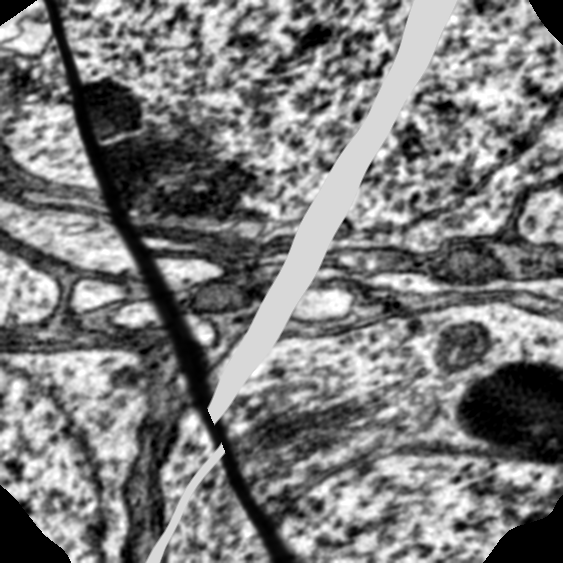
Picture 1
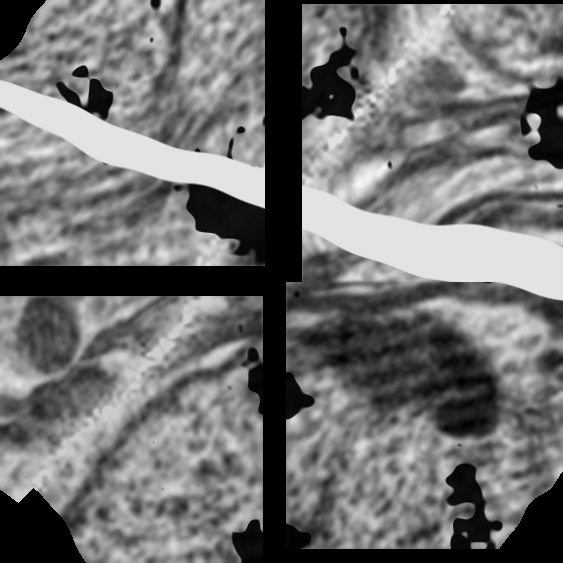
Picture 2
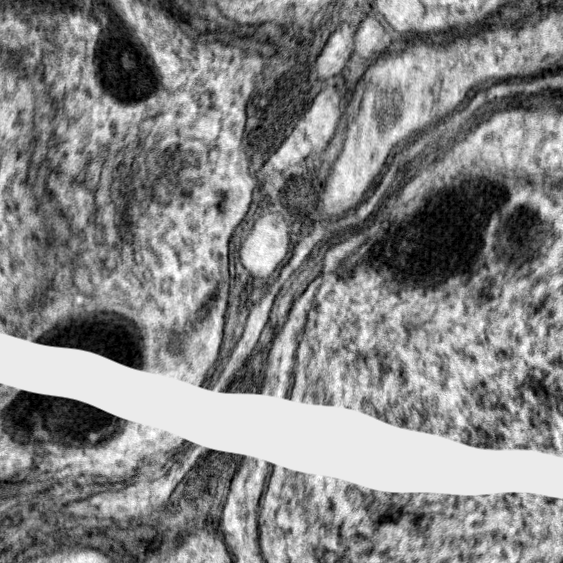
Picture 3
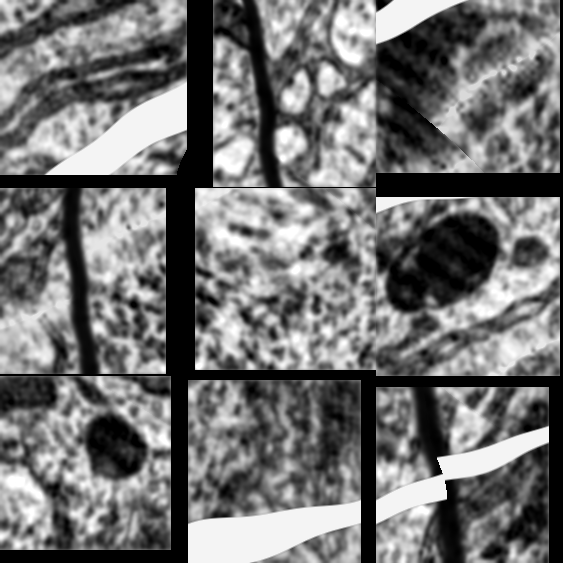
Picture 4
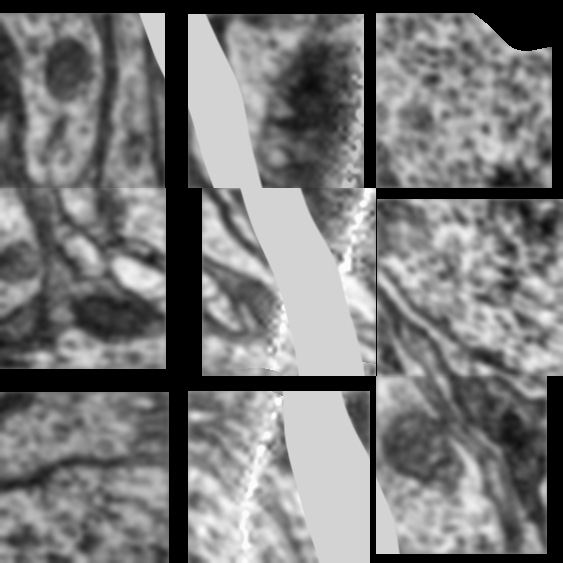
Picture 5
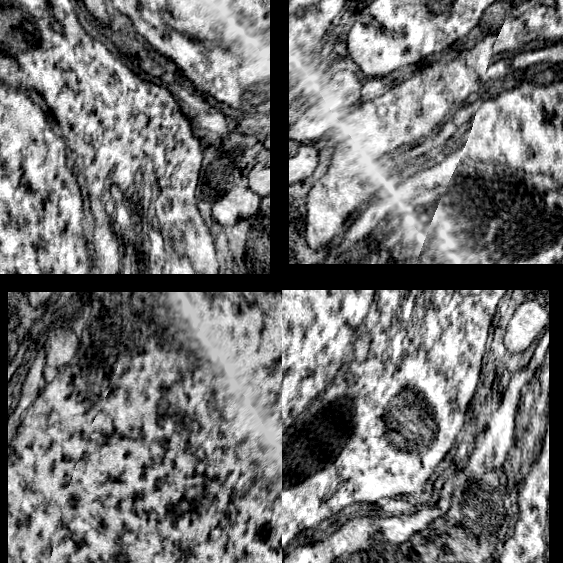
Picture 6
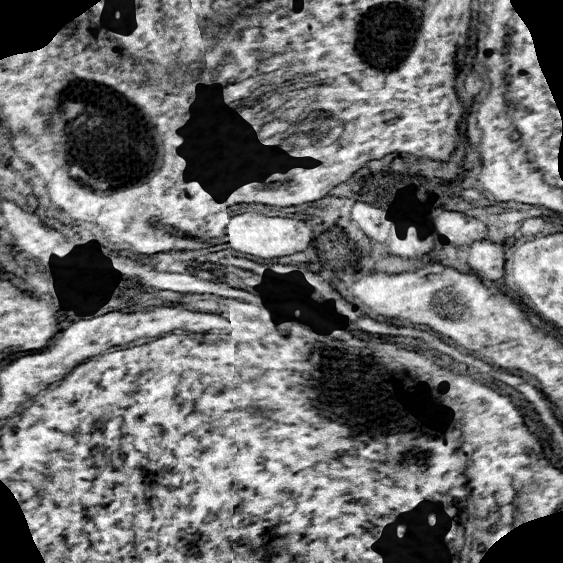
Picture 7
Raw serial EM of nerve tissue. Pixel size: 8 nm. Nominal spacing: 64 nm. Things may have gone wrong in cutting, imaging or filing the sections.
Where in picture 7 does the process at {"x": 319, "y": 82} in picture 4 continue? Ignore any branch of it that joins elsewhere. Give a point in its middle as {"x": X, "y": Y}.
{"x": 487, "y": 260}

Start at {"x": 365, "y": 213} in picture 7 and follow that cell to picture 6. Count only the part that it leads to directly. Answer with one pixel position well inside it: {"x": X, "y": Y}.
{"x": 238, "y": 204}

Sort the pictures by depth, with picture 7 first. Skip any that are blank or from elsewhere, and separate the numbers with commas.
7, 3, 4, 1, 6, 2, 5

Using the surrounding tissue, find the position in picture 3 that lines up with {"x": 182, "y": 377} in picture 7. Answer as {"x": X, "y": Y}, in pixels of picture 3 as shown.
{"x": 336, "y": 352}

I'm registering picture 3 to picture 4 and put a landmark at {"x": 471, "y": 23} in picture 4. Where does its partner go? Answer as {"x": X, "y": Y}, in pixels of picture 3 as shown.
{"x": 499, "y": 196}

